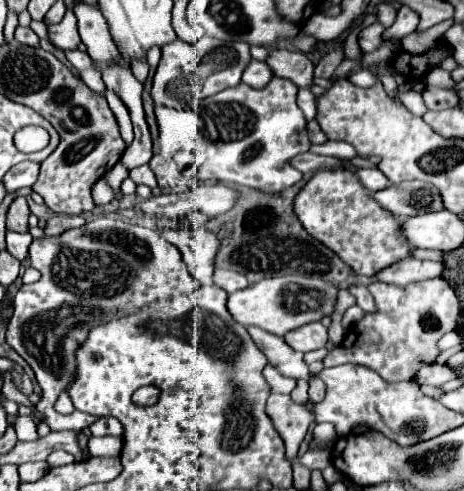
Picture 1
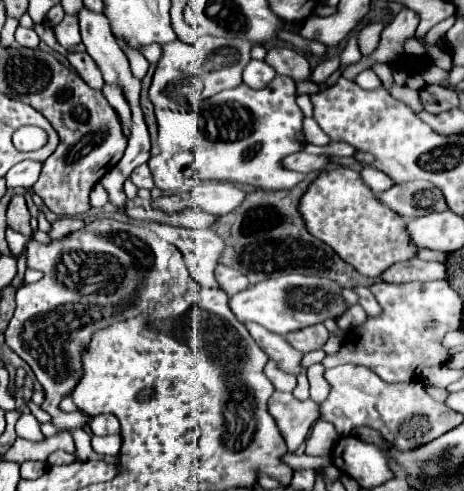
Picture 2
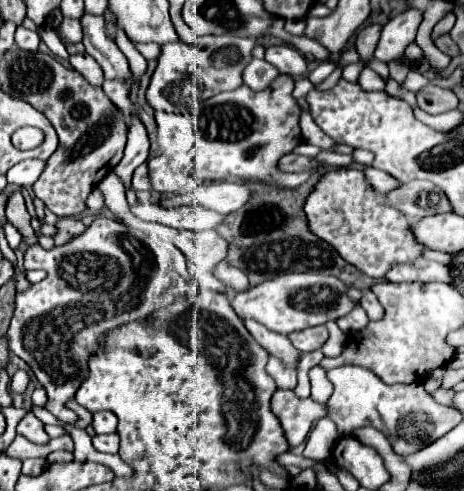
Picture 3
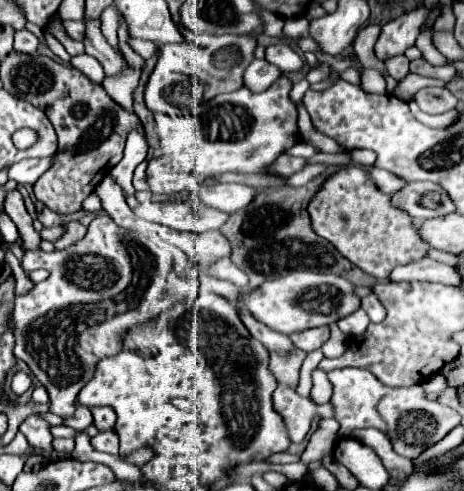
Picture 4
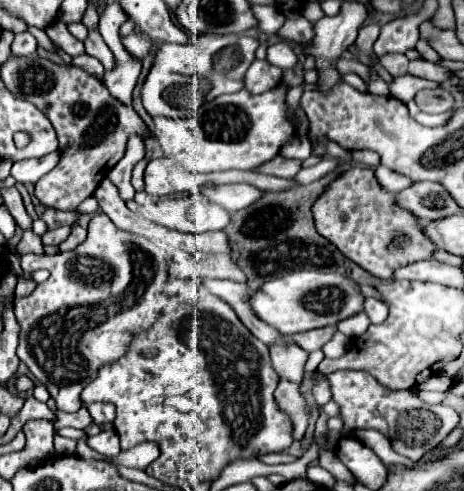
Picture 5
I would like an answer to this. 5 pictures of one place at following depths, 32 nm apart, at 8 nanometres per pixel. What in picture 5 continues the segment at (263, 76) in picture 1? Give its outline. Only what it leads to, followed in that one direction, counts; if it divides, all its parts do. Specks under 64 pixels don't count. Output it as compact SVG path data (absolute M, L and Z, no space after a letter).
M254 60L246 72L244 82L246 82L246 90L256 96L276 88L280 80L282 80L282 70L278 66L272 66L268 60Z

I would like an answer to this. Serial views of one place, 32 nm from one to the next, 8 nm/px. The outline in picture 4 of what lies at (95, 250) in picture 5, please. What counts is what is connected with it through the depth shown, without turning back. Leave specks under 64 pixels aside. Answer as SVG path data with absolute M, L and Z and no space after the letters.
M106 214L96 216L88 234L66 250L54 250L46 254L44 250L26 252L22 258L24 272L32 272L36 268L46 268L50 272L48 280L34 286L24 296L16 298L14 314L14 336L16 348L14 354L28 364L32 374L50 394L50 412L58 416L72 416L76 410L76 396L80 388L94 376L94 368L102 358L116 356L122 348L124 334L134 326L144 326L154 320L160 312L172 308L172 296L180 296L180 302L188 298L190 292L198 292L200 282L196 276L180 278L172 272L172 250L154 244L150 238L124 230L114 224L114 220Z

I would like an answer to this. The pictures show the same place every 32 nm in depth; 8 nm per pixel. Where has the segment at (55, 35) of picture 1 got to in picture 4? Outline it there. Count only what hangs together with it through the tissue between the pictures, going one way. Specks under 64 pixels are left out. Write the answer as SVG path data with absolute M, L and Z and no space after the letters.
M68 20L68 22L64 22L64 28L66 28L66 32L68 32L68 36L72 36L74 40L82 40L86 34L86 26L84 26L84 22L72 22L72 20Z

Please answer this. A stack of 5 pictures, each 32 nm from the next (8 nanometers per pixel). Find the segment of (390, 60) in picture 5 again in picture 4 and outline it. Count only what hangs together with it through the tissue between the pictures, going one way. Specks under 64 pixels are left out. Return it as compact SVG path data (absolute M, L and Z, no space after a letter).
M398 55L384 61L388 74L395 80L401 80L409 73L410 61L405 59L405 55Z

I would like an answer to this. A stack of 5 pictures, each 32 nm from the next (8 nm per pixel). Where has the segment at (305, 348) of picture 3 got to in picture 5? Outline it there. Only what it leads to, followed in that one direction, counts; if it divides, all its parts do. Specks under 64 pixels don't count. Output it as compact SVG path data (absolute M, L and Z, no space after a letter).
M326 326L326 328L318 328L318 330L309 330L300 332L292 336L292 340L296 344L300 344L300 348L304 348L307 352L320 350L336 332L336 326Z

